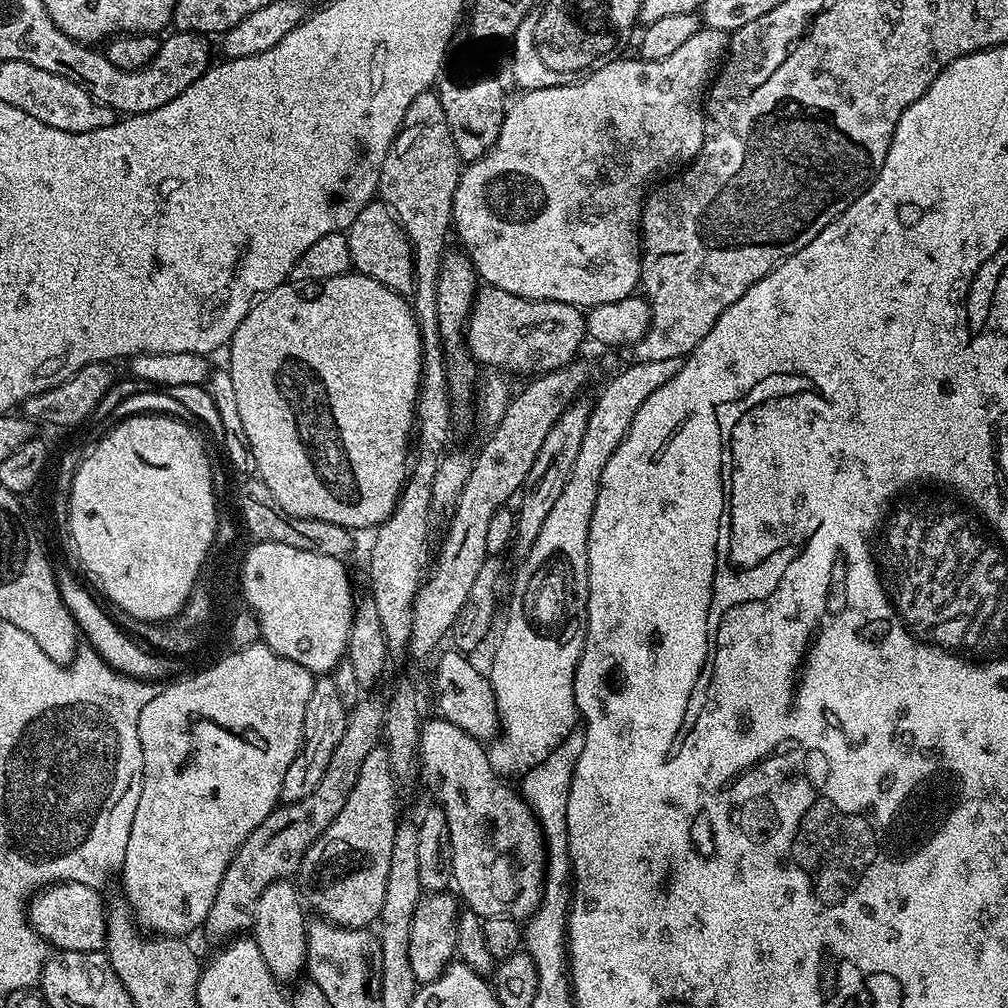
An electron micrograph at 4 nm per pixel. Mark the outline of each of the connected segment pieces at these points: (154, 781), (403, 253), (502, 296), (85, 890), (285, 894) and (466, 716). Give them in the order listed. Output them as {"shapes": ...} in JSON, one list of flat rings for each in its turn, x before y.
{"shapes":[[[257,642,230,651,229,656,221,658,217,664,172,684,169,688,161,687,156,698,151,699,143,707,138,718,138,739,142,746,142,762,144,763,144,781,141,786,141,797,138,798,138,810,134,810,134,822,130,826,130,842,126,842,126,854,122,865,124,872,123,899,134,913,134,919,141,929,152,934,187,937,201,927,210,914,210,906,214,906,214,894,218,894,218,886,222,882,222,874,226,874,226,866,234,858,234,854,250,838,250,834,281,803,280,791,282,778,286,778,286,770,290,770,290,762,294,762,300,745,304,739,304,719,306,706,310,706,310,694,314,683,314,673,298,666,298,662,290,662,270,650,267,644]],[[383,202,367,204,354,218,354,222,346,230,350,242,350,258,352,268,363,276,374,278,382,282,390,290,401,294,413,291,416,279,414,278,414,262,412,261,412,247,408,235,400,227,399,220,392,214,392,209]],[[487,286,481,287,476,293,476,301,472,304,472,313,468,316,468,326,466,329,466,343,468,352,472,355,472,359,476,361,477,365,488,367,488,370,499,370,504,374,513,374,512,372,532,372,528,374,543,374,545,372,553,372,562,366,571,364,573,360,577,359,580,348,580,343,586,340,586,316,581,309,574,304,567,304,566,302,554,302,553,300,531,300,530,298,522,298,510,294,510,290,498,290,497,288,489,288]],[[78,882,49,884,47,888,40,889,28,905,32,929,53,949,62,952,99,952,104,948,108,917,105,897,100,895,97,889]],[[291,879,279,880,266,886,266,890,262,890,258,898,258,906,254,906,254,922,250,932,258,950,262,950,262,962,266,962,270,974,278,982,295,981,305,971,308,959,308,926,304,912,306,913,306,908,302,897]],[[459,650,441,651,435,657,436,673,432,676,432,692,436,695,439,719,458,726,466,734,481,742,497,739,501,731,500,716,496,712,496,699,491,679,471,664,469,657]]]}

